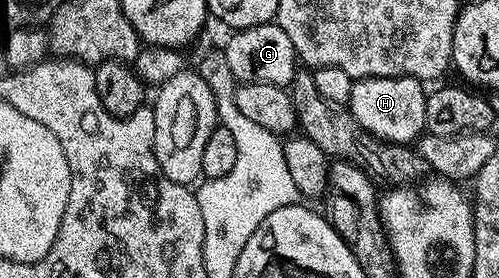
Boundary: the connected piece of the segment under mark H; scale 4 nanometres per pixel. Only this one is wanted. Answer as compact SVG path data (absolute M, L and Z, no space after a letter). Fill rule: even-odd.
M361 78L351 83L351 115L358 120L361 128L376 134L384 142L414 143L419 133L424 133L427 125L427 95L419 78Z

